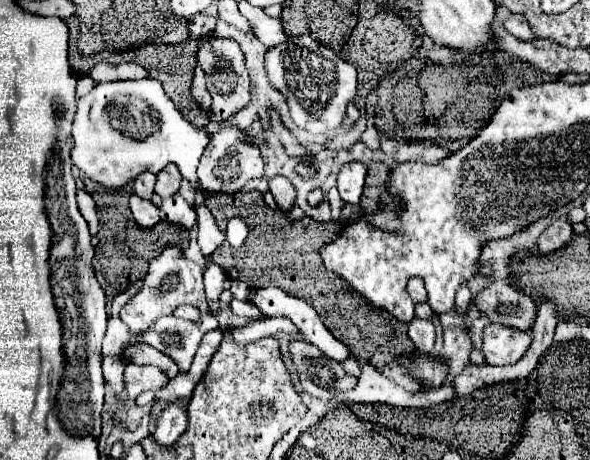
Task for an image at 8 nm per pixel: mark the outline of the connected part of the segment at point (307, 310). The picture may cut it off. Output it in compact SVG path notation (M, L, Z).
M265 287L259 291L249 291L249 301L267 317L291 319L299 327L301 337L317 345L327 357L339 363L349 357L349 349L327 331L317 311L309 303L297 297L285 295L285 291L281 291L279 287Z

